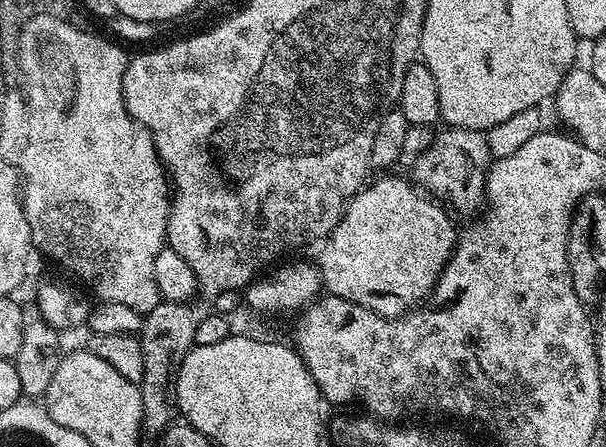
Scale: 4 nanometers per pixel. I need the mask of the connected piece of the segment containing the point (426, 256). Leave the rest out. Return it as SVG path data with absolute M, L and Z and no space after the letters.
M390 175L379 176L382 177L379 181L371 180L351 199L342 220L321 246L322 254L316 258L316 264L329 296L343 297L381 317L398 317L421 306L433 293L443 267L454 253L456 228L435 198L423 195L405 176L386 176Z

